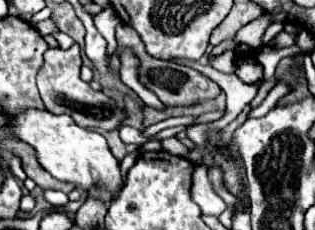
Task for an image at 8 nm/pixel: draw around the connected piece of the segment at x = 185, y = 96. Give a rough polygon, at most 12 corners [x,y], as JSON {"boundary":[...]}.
{"boundary":[[120,22],[120,50],[134,48],[142,80],[166,106],[190,106],[216,98],[216,82],[198,70],[152,58],[140,34]]}

